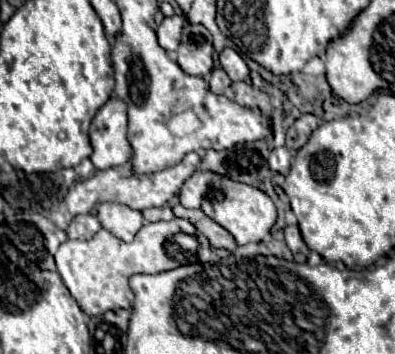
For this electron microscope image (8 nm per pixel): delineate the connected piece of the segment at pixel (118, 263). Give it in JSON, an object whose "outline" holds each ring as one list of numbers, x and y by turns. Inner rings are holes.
{"outline":[[182,218,144,224,130,244,102,228,90,240,66,240,58,248,58,272,82,312,88,316,98,316,118,308,132,308,134,298,128,290,128,278,132,274,158,274,184,264,210,260,212,248,208,240],[202,246,206,246,204,254,200,252]]}

